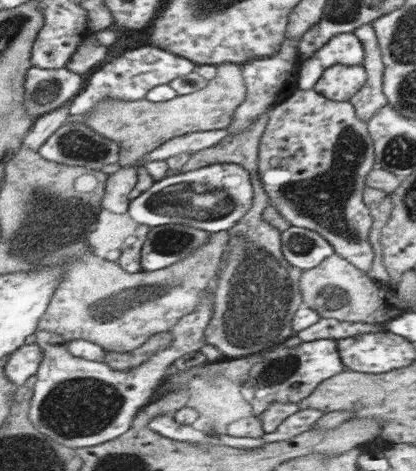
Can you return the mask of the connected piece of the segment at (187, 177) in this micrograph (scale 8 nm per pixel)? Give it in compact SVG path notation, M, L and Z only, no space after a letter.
M216 164L190 172L180 172L170 180L160 180L154 188L148 188L128 204L130 218L140 226L162 226L162 224L188 224L210 234L234 230L236 224L252 206L252 182L250 172L236 164Z

